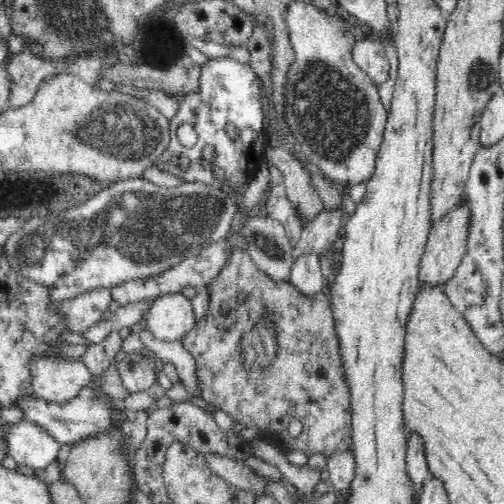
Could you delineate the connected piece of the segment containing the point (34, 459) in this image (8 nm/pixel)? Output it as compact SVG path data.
M23 420L5 427L7 454L17 464L34 469L46 468L58 456L61 445L40 426Z

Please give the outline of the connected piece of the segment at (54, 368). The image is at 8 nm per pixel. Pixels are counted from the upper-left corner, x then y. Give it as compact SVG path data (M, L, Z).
M34 356L32 358L33 380L31 388L34 391L34 396L40 397L46 402L65 404L83 394L84 388L94 380L94 376L90 373L90 369L78 360L68 362L66 359L56 360L55 357Z

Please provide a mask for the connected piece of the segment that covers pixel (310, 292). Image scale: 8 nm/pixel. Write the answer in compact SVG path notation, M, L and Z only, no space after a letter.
M316 253L302 254L294 260L288 280L304 296L314 296L328 288L325 264Z

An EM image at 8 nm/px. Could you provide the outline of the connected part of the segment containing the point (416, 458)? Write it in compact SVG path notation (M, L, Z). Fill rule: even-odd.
M410 434L407 438L406 471L414 485L414 496L417 503L421 493L422 483L431 476L425 456L425 443L421 434Z

